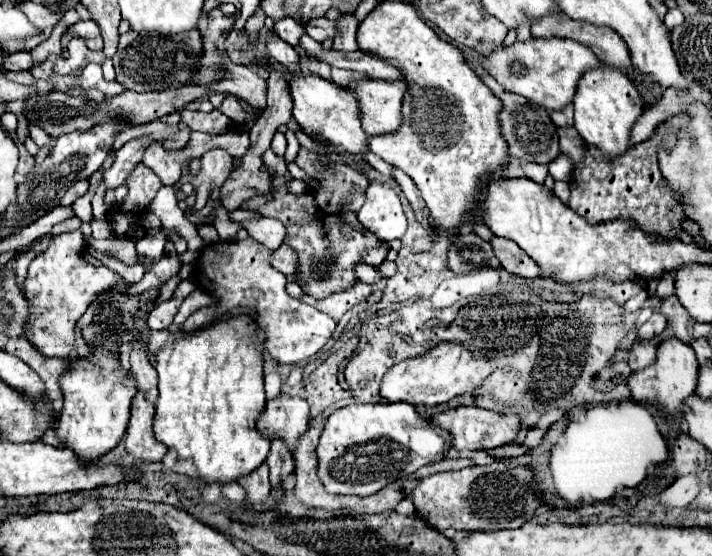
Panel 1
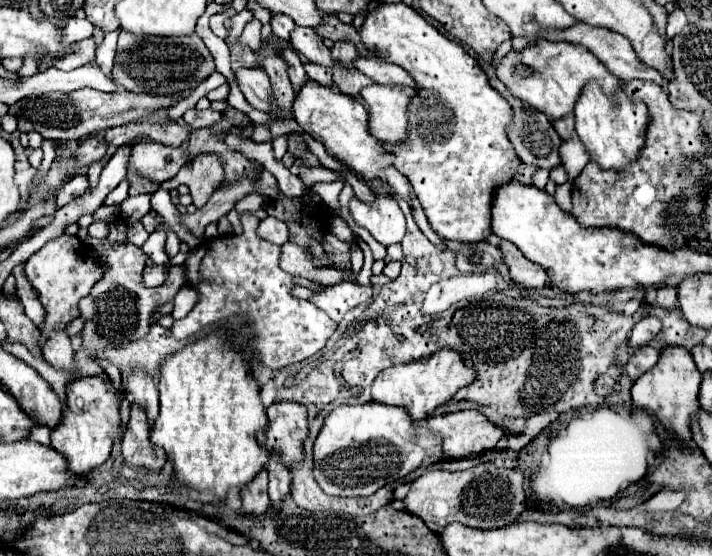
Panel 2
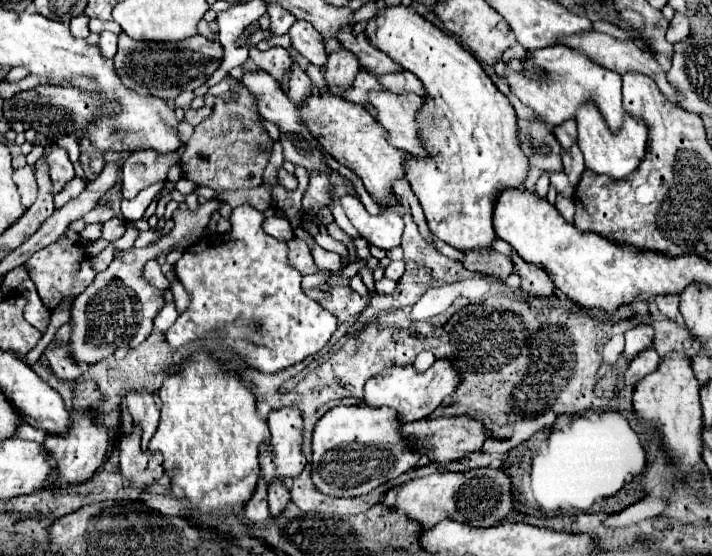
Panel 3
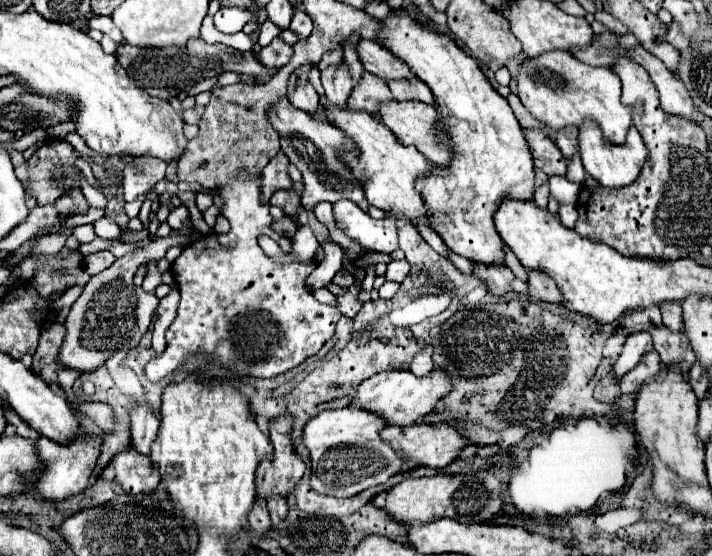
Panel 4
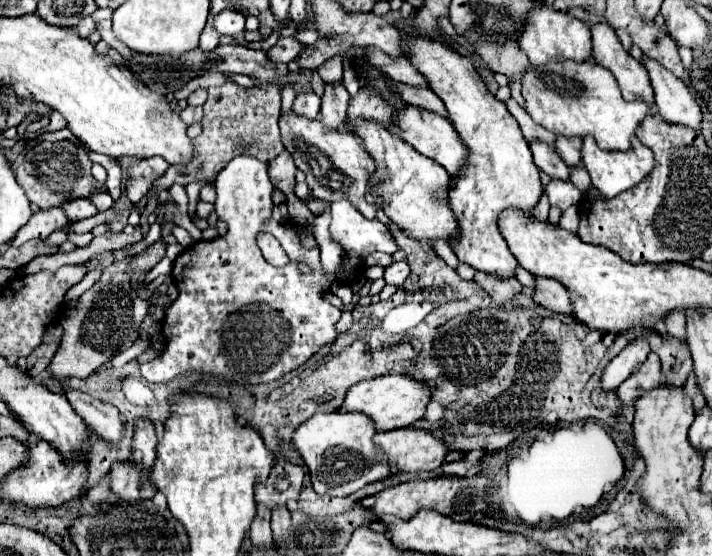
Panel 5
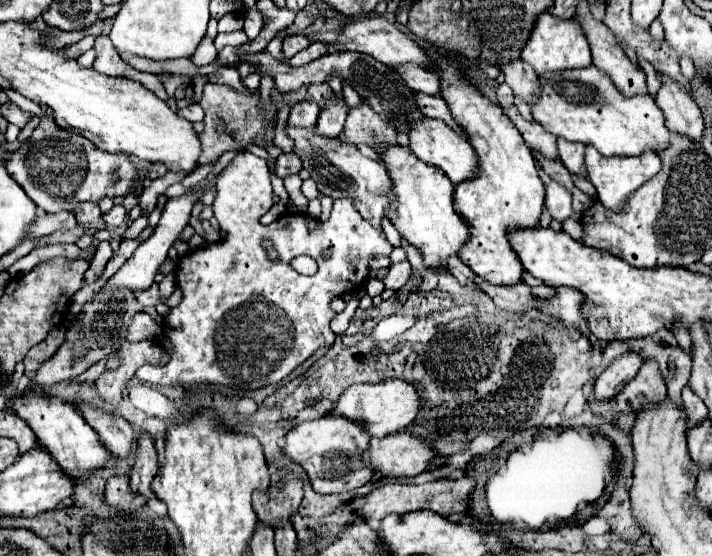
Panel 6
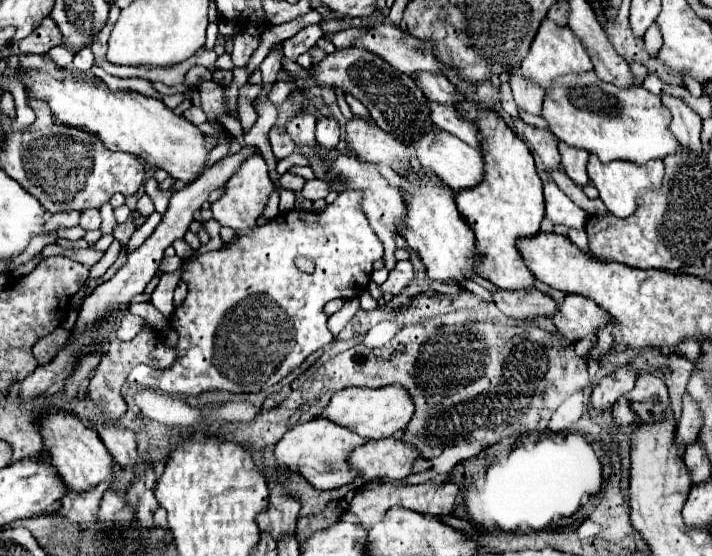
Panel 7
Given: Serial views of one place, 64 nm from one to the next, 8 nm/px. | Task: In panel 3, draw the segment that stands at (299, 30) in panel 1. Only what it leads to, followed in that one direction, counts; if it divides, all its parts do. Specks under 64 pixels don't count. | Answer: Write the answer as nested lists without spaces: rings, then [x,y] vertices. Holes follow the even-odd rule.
[[[270,4],[270,6],[268,6],[268,14],[270,14],[270,20],[272,20],[270,30],[272,30],[272,34],[276,34],[276,36],[286,34],[288,28],[294,24],[294,18],[290,16],[290,12],[286,12],[284,8],[280,8],[278,4]]]

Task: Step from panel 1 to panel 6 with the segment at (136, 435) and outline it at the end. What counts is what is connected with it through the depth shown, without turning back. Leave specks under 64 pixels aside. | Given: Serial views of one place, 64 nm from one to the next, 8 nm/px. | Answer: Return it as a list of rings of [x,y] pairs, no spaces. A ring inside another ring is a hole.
[[[114,474],[106,482],[106,502],[110,506],[142,506],[146,498],[132,492],[128,474]]]

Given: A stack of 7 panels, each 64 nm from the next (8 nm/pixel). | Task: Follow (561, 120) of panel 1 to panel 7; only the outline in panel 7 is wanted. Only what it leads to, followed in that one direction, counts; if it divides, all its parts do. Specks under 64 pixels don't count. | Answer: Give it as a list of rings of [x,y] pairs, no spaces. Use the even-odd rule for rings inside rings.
[[[564,142],[558,144],[560,156],[562,156],[562,168],[564,172],[578,184],[578,186],[586,186],[590,184],[590,178],[586,174],[586,162],[588,162],[588,152],[584,152],[582,148],[572,148]]]

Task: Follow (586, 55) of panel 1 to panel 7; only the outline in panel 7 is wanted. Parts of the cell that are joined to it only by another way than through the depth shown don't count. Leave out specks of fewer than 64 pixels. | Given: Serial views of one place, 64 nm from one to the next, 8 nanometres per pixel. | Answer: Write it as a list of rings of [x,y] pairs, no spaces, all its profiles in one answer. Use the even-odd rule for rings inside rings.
[[[594,70],[580,76],[560,76],[560,80],[552,84],[552,92],[544,96],[540,114],[558,140],[598,154],[602,162],[628,160],[646,164],[654,158],[666,158],[676,152],[678,146],[678,140],[668,130],[670,110],[662,104],[660,96],[650,94],[642,86],[622,90],[602,82]]]

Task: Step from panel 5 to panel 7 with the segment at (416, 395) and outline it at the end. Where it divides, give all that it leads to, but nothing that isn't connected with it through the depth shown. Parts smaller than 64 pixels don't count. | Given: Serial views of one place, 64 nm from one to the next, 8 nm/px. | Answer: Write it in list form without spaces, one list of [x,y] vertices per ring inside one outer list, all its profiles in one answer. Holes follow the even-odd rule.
[[[390,384],[384,388],[366,388],[366,386],[344,388],[334,394],[332,402],[324,408],[322,416],[358,432],[366,440],[376,440],[376,438],[388,438],[400,434],[406,428],[408,420],[412,418],[412,412],[414,412],[414,404],[406,388],[400,384]]]

